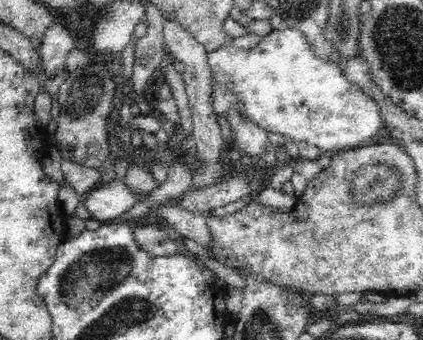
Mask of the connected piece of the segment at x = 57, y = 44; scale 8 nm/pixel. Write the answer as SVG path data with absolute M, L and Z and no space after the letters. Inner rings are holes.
M57 20L45 31L39 52L43 60L41 66L44 78L59 74L66 68L63 63L69 50L74 48L74 38L69 29Z

